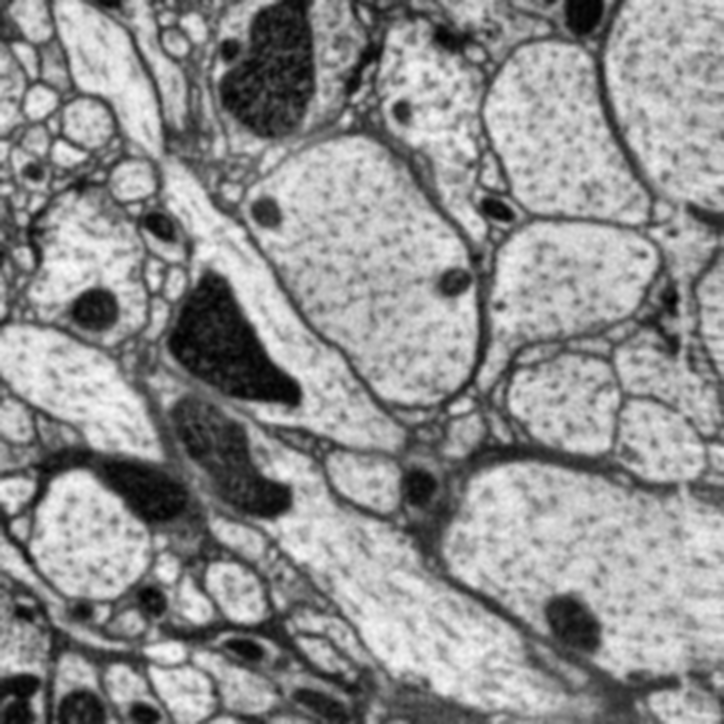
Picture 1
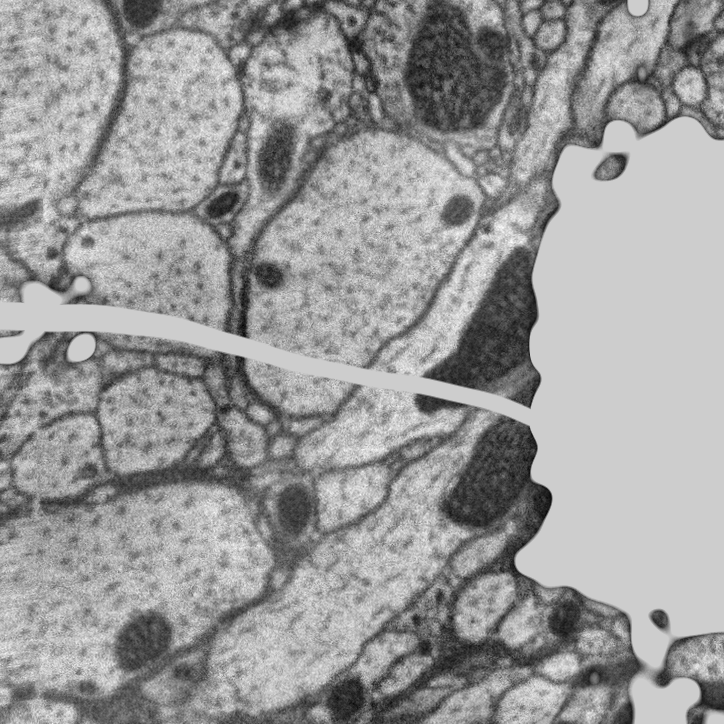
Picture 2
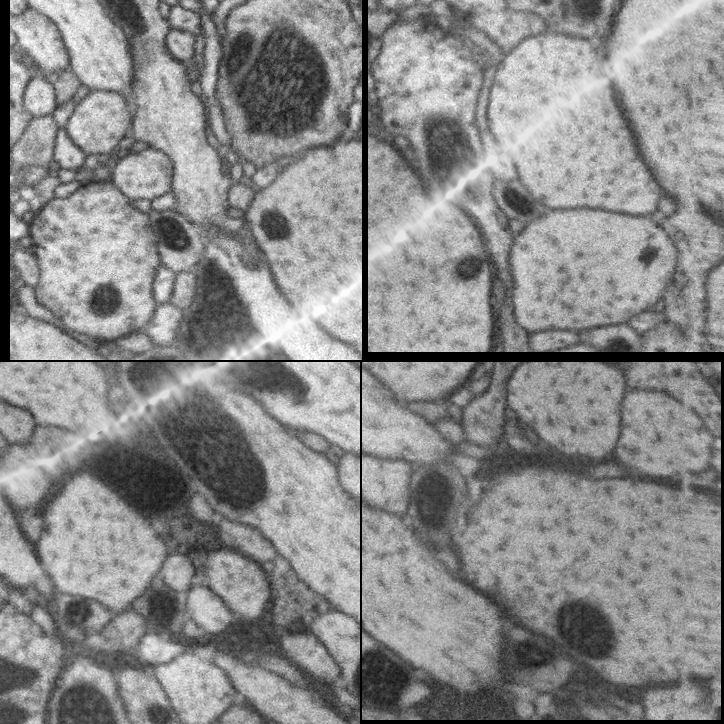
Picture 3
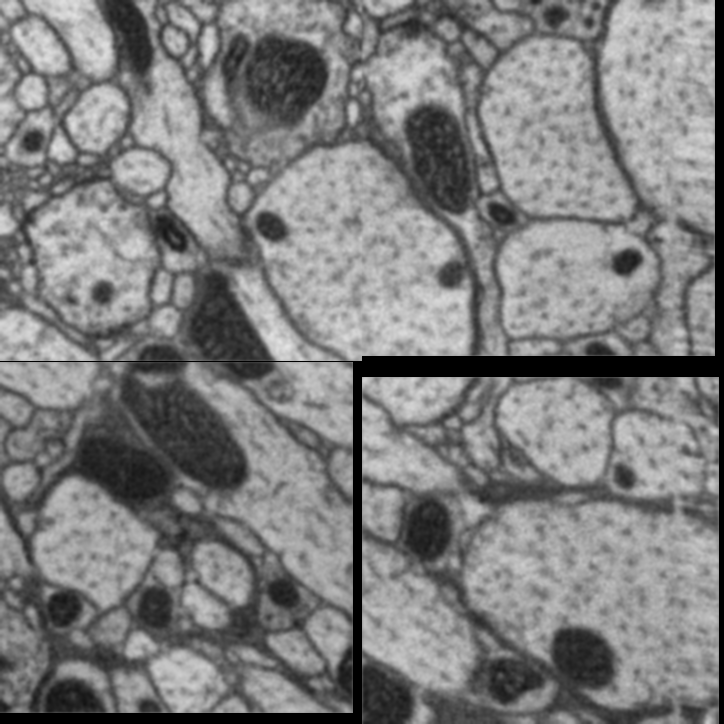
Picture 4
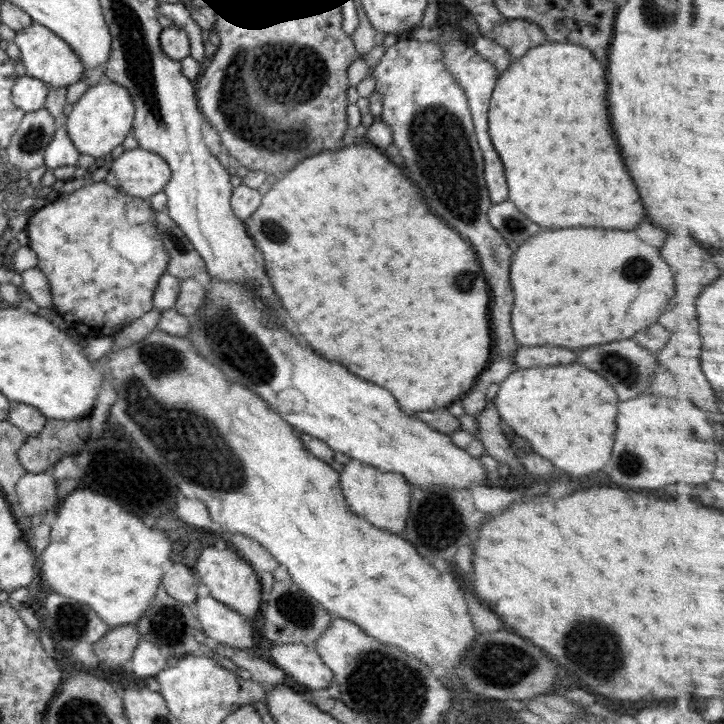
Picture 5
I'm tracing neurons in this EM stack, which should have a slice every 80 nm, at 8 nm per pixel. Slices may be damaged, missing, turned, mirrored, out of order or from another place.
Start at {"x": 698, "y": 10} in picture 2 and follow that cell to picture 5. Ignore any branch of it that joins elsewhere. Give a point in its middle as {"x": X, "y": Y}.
{"x": 46, "y": 57}

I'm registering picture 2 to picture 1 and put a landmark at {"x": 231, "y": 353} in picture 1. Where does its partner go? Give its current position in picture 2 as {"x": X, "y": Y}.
{"x": 494, "y": 344}

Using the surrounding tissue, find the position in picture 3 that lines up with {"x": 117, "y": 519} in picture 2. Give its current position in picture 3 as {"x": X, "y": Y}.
{"x": 605, "y": 497}

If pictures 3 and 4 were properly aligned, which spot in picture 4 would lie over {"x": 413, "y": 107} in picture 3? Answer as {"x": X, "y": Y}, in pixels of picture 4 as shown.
{"x": 403, "y": 107}

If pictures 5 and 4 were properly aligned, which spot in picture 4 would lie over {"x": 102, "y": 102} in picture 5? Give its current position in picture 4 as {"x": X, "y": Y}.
{"x": 101, "y": 100}

